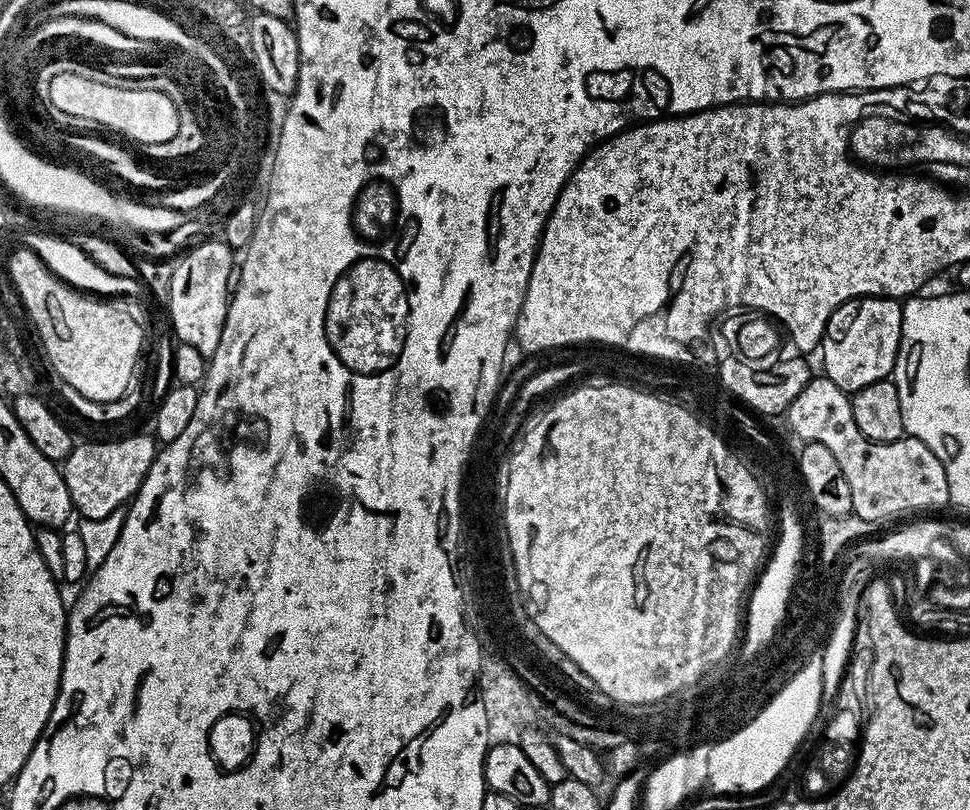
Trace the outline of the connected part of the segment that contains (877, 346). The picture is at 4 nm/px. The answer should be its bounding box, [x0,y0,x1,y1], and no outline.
[818,296,903,394]

